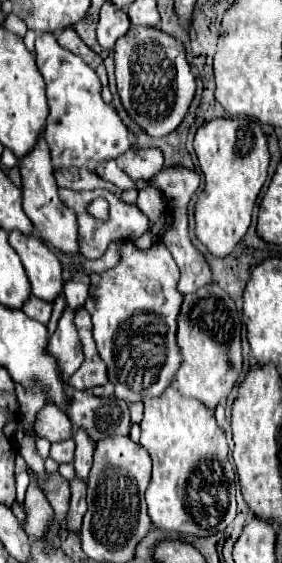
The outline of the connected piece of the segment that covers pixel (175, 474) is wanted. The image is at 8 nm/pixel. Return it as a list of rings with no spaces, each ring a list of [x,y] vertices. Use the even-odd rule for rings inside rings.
[[[170,386],[162,396],[144,400],[144,418],[140,428],[140,444],[148,450],[154,462],[152,482],[146,490],[148,514],[154,528],[178,532],[182,536],[210,536],[210,524],[214,524],[214,520],[198,520],[198,516],[190,516],[190,508],[186,508],[186,484],[190,484],[190,476],[194,476],[194,468],[198,468],[202,460],[218,460],[218,464],[230,472],[230,462],[226,460],[228,444],[224,432],[216,426],[214,412],[200,400],[184,398],[174,386]]]

